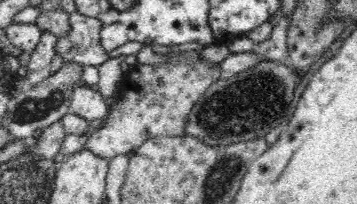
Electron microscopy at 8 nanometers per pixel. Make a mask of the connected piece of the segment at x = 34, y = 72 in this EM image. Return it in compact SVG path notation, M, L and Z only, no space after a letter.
M44 30L38 45L33 49L28 62L26 80L29 86L35 86L44 82L46 77L51 75L50 63L55 55L57 38L52 32Z

